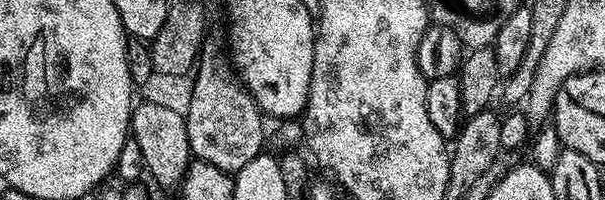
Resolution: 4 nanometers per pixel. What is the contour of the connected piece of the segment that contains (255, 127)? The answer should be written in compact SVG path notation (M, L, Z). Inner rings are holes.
M208 39L204 43L194 76L191 101L185 107L191 155L196 160L204 160L221 170L236 174L247 162L252 162L253 158L264 151L264 113L259 111L257 102L243 81L237 78L224 45L222 48L217 41Z

